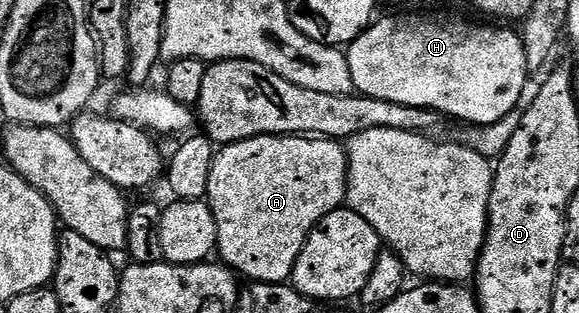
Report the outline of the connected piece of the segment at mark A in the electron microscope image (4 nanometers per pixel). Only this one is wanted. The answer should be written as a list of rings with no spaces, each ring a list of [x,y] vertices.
[[[259,135],[253,139],[243,139],[237,143],[221,146],[214,157],[214,165],[210,171],[210,185],[208,186],[207,205],[214,213],[218,225],[218,241],[216,251],[223,266],[231,269],[237,276],[245,275],[252,283],[288,283],[292,277],[292,270],[296,267],[298,257],[310,237],[310,233],[320,224],[322,217],[341,210],[348,198],[348,152],[343,142],[323,137],[309,137],[307,135]]]

